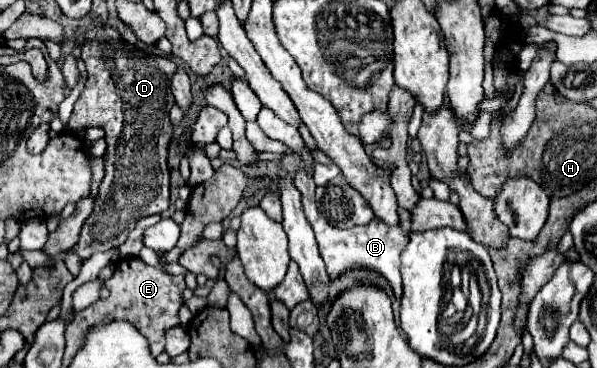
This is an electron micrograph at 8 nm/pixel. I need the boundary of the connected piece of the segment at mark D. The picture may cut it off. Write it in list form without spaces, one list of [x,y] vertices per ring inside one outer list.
[[[91,25],[83,45],[87,83],[68,121],[70,129],[105,129],[105,177],[91,217],[85,221],[73,251],[85,261],[93,253],[119,247],[141,217],[161,213],[169,207],[169,165],[167,153],[173,127],[169,109],[173,107],[171,77],[177,65],[171,59],[149,55],[127,45],[115,29]]]

